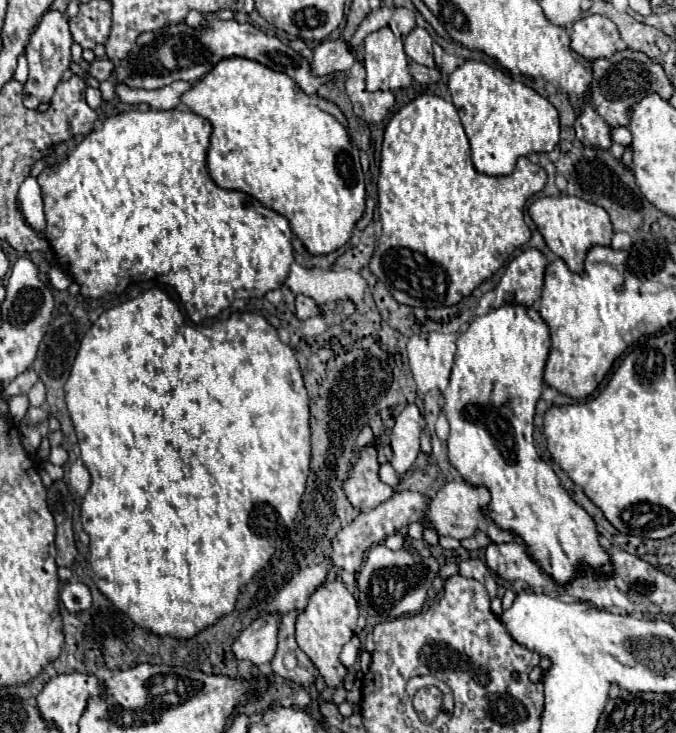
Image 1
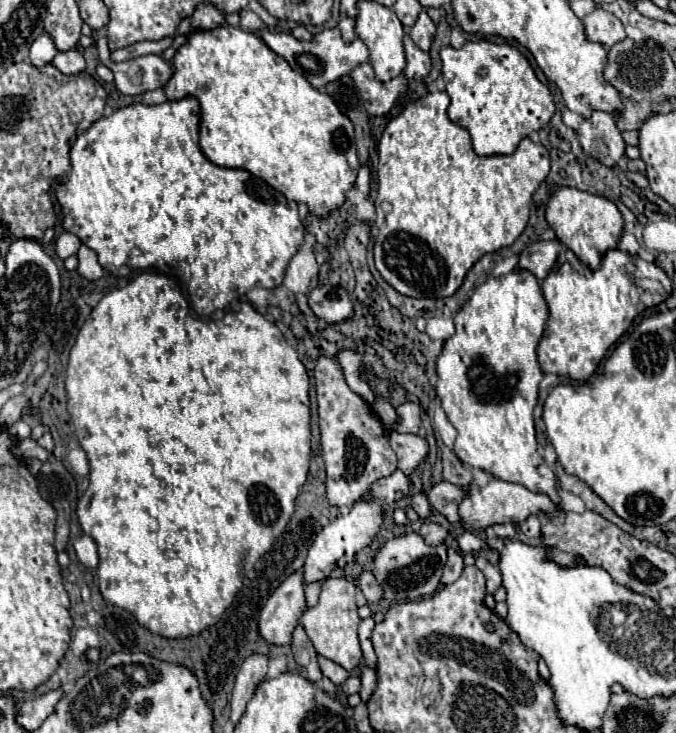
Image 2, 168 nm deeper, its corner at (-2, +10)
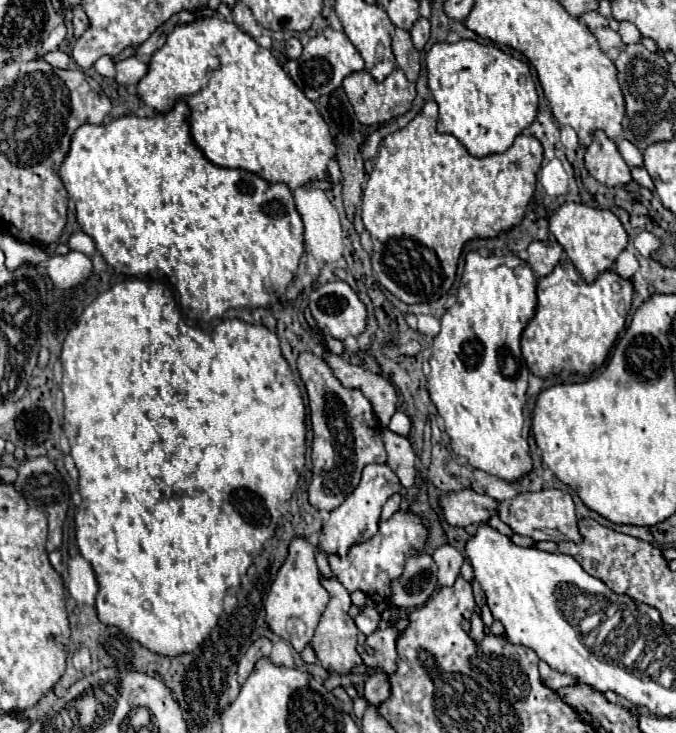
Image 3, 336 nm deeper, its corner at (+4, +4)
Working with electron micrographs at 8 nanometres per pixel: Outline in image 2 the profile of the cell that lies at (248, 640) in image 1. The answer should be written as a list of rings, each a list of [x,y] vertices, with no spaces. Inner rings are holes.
[[[302,571],[292,573],[268,599],[260,611],[258,631],[268,645],[290,645],[292,631],[304,611]]]

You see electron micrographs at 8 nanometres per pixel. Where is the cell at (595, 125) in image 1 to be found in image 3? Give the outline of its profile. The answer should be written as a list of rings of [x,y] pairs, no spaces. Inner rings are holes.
[[[602,131],[592,133],[592,143],[586,147],[586,169],[590,175],[606,187],[630,183],[630,167],[620,157],[620,151],[612,139]]]

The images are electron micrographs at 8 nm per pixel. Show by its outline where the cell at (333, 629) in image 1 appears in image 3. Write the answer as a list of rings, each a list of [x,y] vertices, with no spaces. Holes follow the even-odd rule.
[[[322,577],[322,587],[330,593],[330,601],[328,601],[328,607],[326,611],[322,613],[320,617],[320,623],[316,627],[316,633],[312,637],[312,649],[316,651],[318,655],[318,661],[324,669],[332,671],[332,673],[338,673],[338,675],[348,675],[352,673],[352,669],[356,669],[358,665],[362,665],[362,657],[358,655],[356,651],[356,645],[358,645],[358,627],[354,625],[354,621],[348,617],[348,609],[350,609],[350,593],[346,591],[346,587],[336,581],[336,579],[324,579]]]

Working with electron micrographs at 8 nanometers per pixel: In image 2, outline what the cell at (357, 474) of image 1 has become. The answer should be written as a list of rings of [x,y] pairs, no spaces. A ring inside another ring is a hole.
[[[320,357],[316,363],[318,413],[322,433],[322,453],[326,463],[326,495],[330,505],[350,509],[354,503],[368,499],[372,485],[394,473],[394,451],[388,445],[388,433],[376,419],[370,405],[352,393],[344,381],[342,367],[336,359]]]

